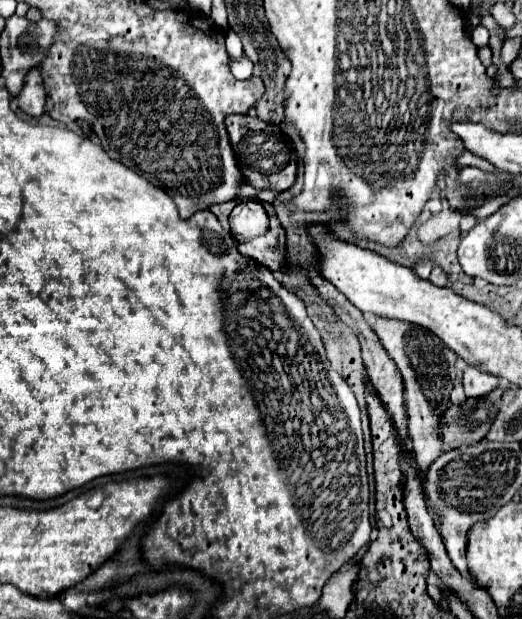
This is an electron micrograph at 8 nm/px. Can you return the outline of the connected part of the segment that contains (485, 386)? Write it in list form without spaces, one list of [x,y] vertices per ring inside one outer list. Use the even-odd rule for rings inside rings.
[[[466,367],[466,371],[464,371],[466,397],[482,397],[482,395],[490,393],[492,389],[496,389],[498,383],[500,383],[500,379],[496,379],[494,375],[488,375],[476,367]]]

